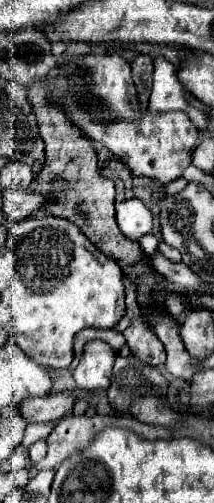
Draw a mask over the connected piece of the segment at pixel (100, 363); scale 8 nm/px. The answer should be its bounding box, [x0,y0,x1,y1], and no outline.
[72,340,116,392]

